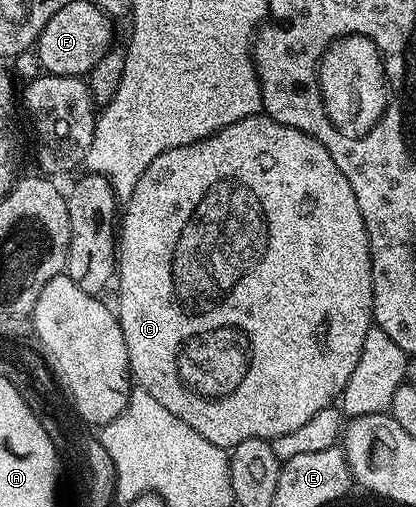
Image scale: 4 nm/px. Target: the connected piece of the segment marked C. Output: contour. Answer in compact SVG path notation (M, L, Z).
M258 115L239 119L239 123L231 123L231 127L223 127L219 132L213 133L210 137L199 139L195 143L187 143L183 147L175 147L171 151L163 151L159 159L147 167L147 171L135 183L135 191L131 199L124 202L123 216L119 221L119 256L117 259L117 272L115 274L115 289L117 285L117 305L115 312L117 322L121 325L123 331L123 343L127 343L127 355L129 356L129 372L132 380L140 388L151 395L151 399L156 399L158 403L163 403L175 419L183 419L187 427L199 431L207 443L215 443L219 448L231 451L243 439L255 439L263 437L272 439L279 435L287 435L295 431L295 427L303 427L315 411L323 411L330 408L340 398L341 392L347 387L347 379L351 379L351 371L355 371L355 363L359 363L359 355L363 352L363 339L367 339L367 331L374 324L373 319L373 268L371 267L371 255L369 254L369 240L367 239L367 227L363 223L363 215L359 211L359 203L355 203L355 191L351 191L351 183L347 183L347 175L335 167L335 159L311 135L299 131L295 127L287 127L275 119Z

